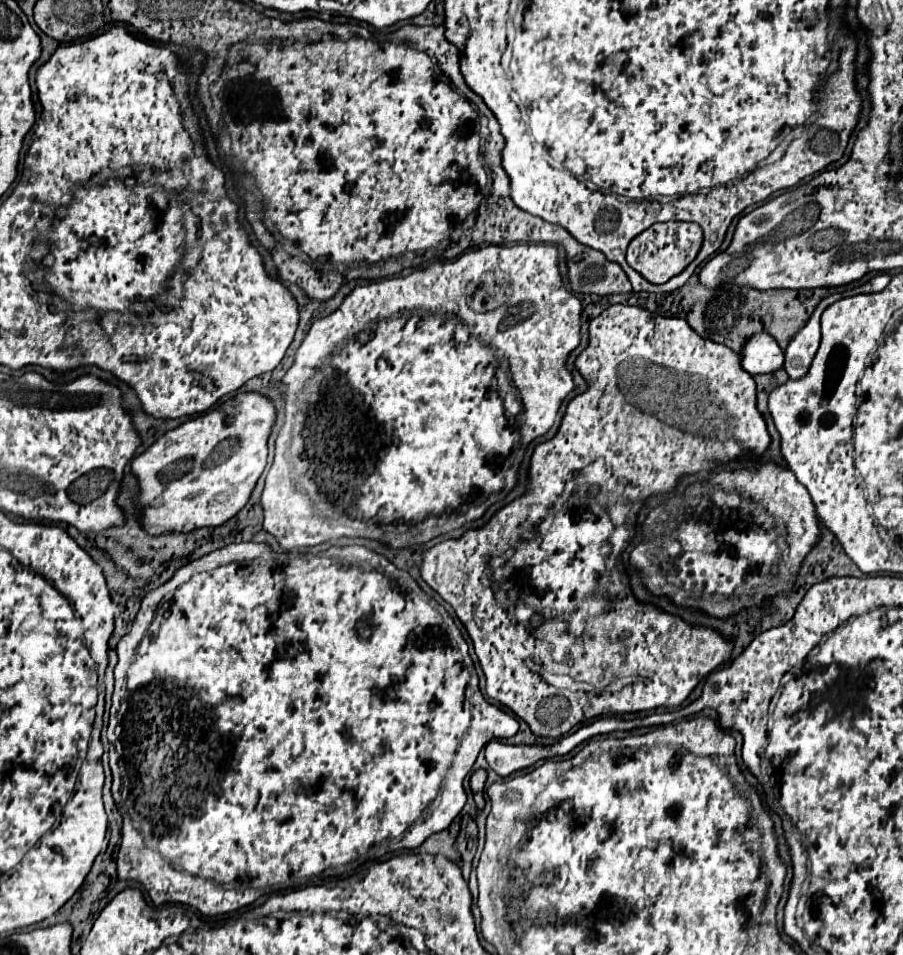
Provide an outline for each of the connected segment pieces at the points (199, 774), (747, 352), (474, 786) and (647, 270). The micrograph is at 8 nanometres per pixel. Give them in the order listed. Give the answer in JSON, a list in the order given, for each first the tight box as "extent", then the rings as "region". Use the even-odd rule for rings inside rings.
[{"extent":[109,542,519,916],"region":[[[239,542],[215,550],[199,560],[193,560],[187,566],[179,568],[165,584],[151,590],[141,600],[141,608],[133,620],[131,632],[125,634],[117,644],[117,654],[119,654],[119,664],[115,666],[115,692],[113,692],[113,706],[109,716],[109,722],[113,724],[109,738],[115,754],[119,754],[121,814],[125,816],[123,842],[117,858],[117,878],[135,880],[143,884],[155,906],[165,903],[189,904],[195,906],[205,916],[219,916],[239,910],[251,904],[253,900],[257,900],[261,894],[283,890],[295,884],[297,878],[303,876],[309,878],[321,874],[327,868],[341,872],[353,870],[367,860],[379,858],[377,852],[383,850],[385,846],[387,852],[421,846],[431,834],[449,828],[455,816],[463,810],[467,802],[463,780],[473,768],[481,748],[491,740],[507,740],[515,736],[519,730],[519,722],[511,714],[489,704],[485,698],[471,700],[471,694],[479,690],[479,678],[477,676],[471,678],[475,674],[473,672],[475,666],[467,652],[467,642],[463,640],[449,612],[445,612],[445,608],[439,602],[435,604],[435,600],[429,594],[425,594],[407,572],[395,568],[383,554],[377,554],[375,550],[357,544],[331,546],[321,554],[303,558],[291,552],[275,552],[265,542]],[[271,554],[277,554],[277,558],[273,560],[261,558]]]},{"extent":[741,332,785,374],"region":[[[759,332],[741,350],[741,366],[749,374],[775,374],[783,368],[785,354],[767,332]]]},{"extent":[471,770,487,810],"region":[[[477,770],[471,776],[471,790],[475,794],[475,804],[479,810],[485,808],[485,798],[483,798],[483,788],[485,788],[485,780],[487,780],[487,772],[485,770]]]},{"extent":[627,222,703,284],"region":[[[661,222],[639,236],[635,236],[627,248],[627,262],[631,268],[635,268],[643,278],[647,278],[653,284],[663,284],[675,274],[679,274],[699,252],[699,246],[703,242],[703,232],[699,224],[693,222]]]}]

